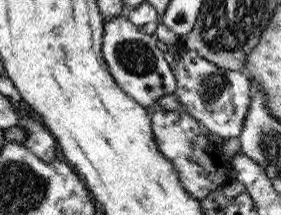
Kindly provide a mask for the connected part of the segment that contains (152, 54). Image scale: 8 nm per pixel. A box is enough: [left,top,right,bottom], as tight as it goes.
[101,16,176,109]

